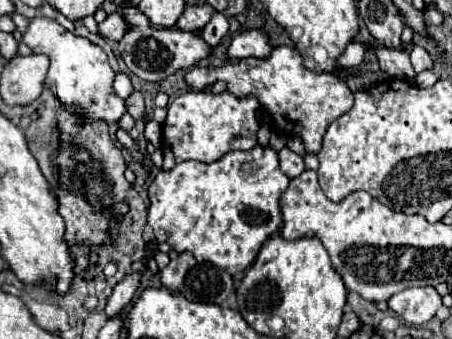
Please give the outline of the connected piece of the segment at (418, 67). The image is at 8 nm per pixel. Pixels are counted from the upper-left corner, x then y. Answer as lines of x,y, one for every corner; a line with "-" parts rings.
415,46
413,52
411,52
411,64
415,68
415,74
419,74
423,70
431,70
433,68
433,58
425,48

